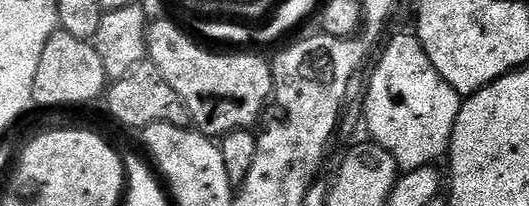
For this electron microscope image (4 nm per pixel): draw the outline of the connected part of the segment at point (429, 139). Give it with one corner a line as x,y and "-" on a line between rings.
417,35
396,36
382,54
382,58
370,76
370,86
366,90
364,103
364,128
370,131
369,139
378,144
388,154
396,158
399,169
424,168
433,165
447,155
452,138
452,130
456,126
456,118
462,109
463,97
432,66
432,58
424,50

